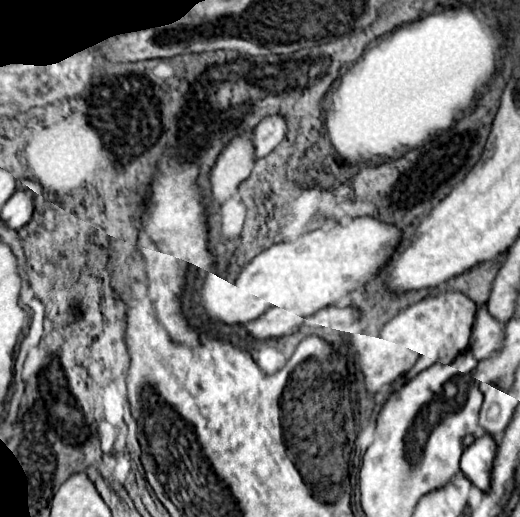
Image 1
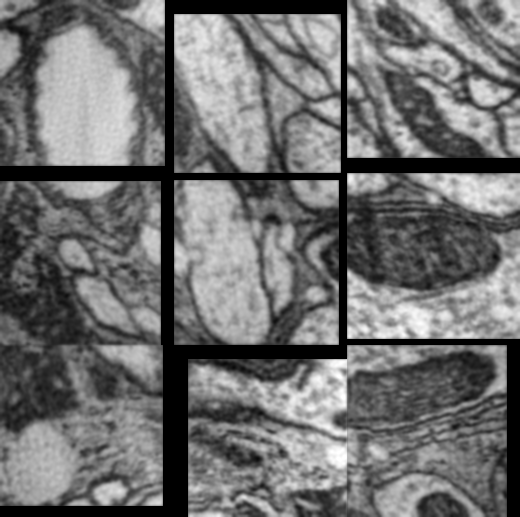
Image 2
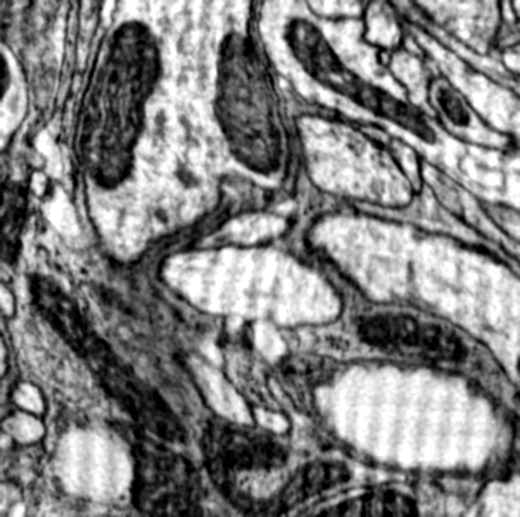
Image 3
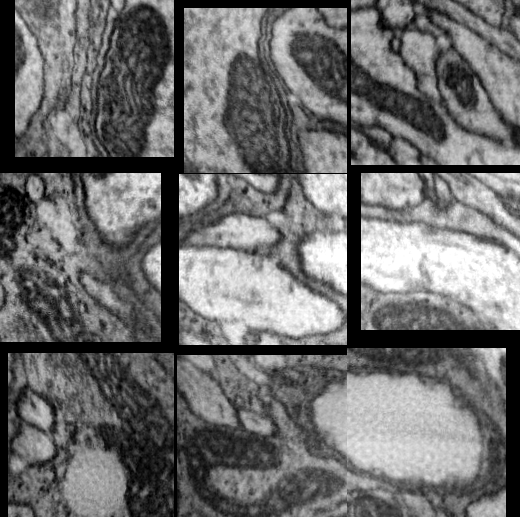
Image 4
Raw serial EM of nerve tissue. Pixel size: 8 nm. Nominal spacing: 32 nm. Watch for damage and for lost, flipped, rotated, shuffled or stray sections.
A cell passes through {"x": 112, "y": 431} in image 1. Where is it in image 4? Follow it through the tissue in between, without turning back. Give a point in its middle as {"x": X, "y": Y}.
{"x": 35, "y": 186}

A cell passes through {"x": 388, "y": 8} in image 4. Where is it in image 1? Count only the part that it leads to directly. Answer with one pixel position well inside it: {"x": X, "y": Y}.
{"x": 476, "y": 461}

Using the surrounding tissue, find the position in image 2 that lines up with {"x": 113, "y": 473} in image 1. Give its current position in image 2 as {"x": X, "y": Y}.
{"x": 379, "y": 460}

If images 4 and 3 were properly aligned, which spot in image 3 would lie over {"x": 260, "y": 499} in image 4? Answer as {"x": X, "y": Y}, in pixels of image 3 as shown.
{"x": 273, "y": 496}

